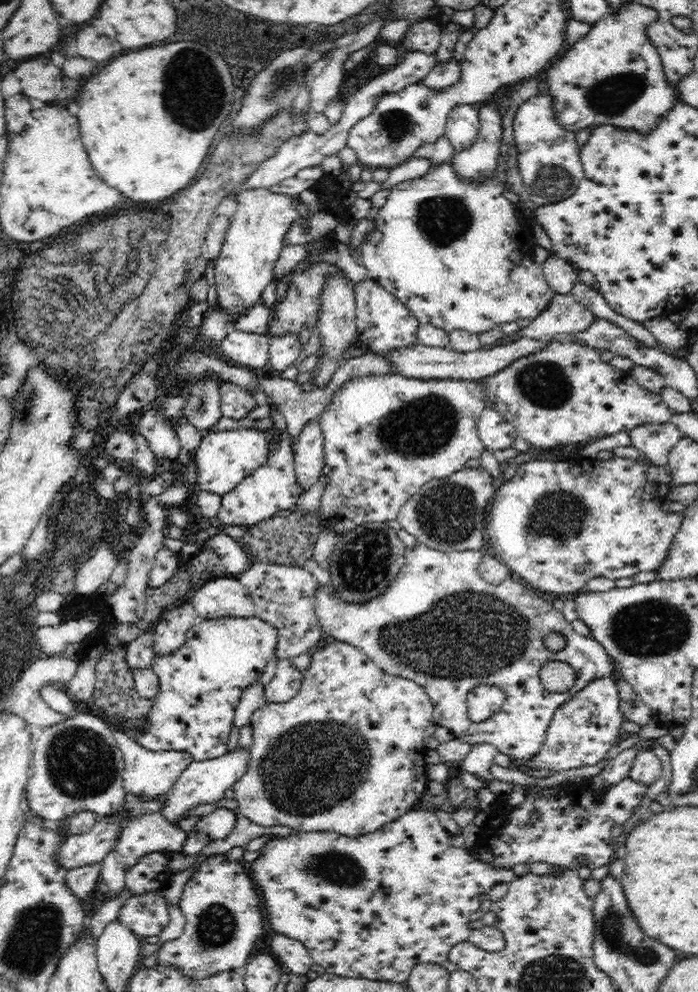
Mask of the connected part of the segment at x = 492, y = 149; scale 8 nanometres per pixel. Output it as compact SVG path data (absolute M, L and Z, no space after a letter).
M493 104L478 105L479 134L468 150L458 151L451 162L462 179L480 181L497 169L503 140L501 115Z

